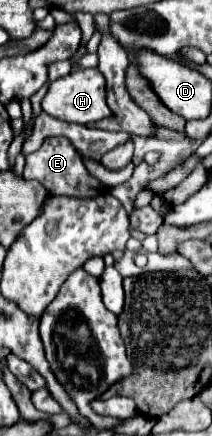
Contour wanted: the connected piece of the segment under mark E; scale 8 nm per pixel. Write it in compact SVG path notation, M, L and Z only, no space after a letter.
M54 136L48 138L36 152L26 156L26 166L24 166L24 180L38 180L40 184L46 186L48 194L56 196L72 196L72 198L96 198L104 190L92 174L88 174L82 158L74 150L72 142L66 136Z

